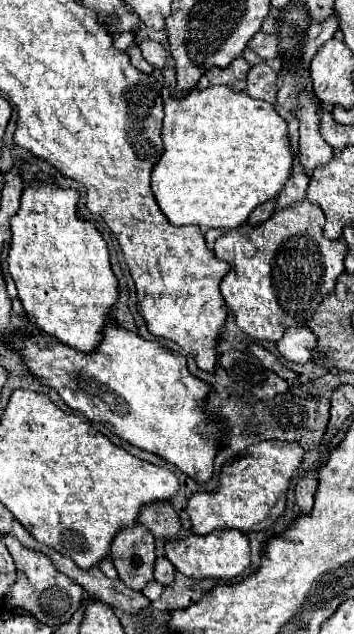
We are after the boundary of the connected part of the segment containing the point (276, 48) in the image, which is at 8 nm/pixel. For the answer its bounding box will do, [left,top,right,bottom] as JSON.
[248,32,280,60]

